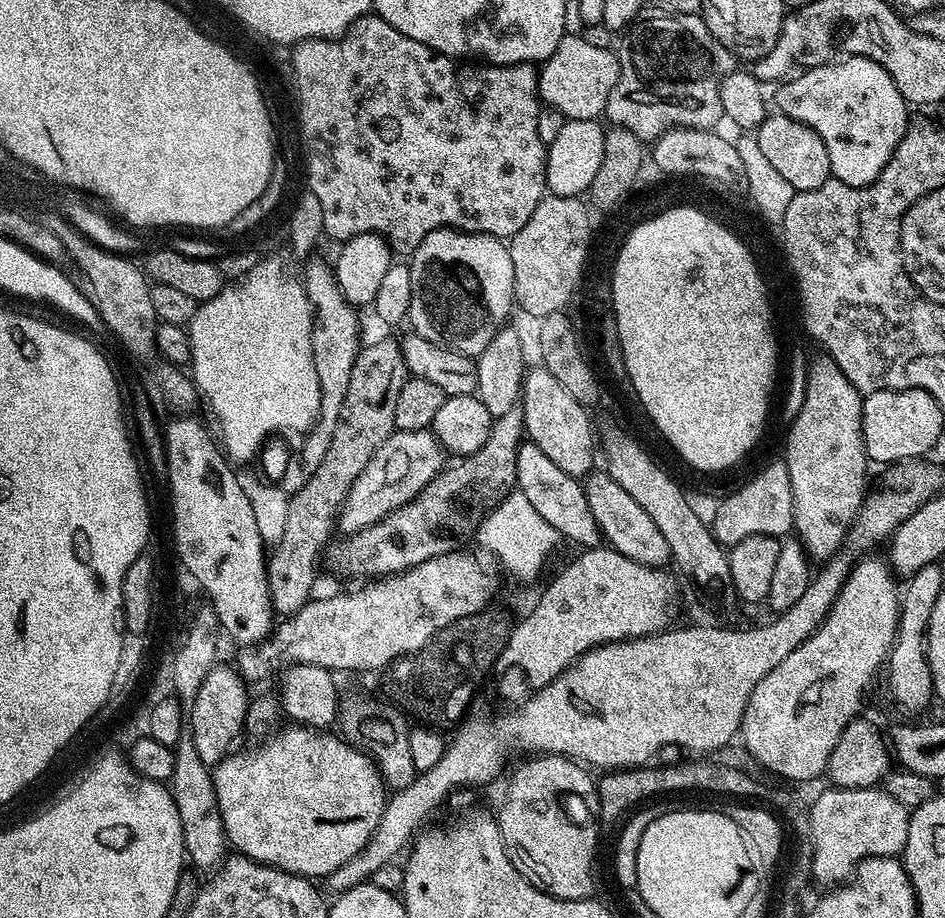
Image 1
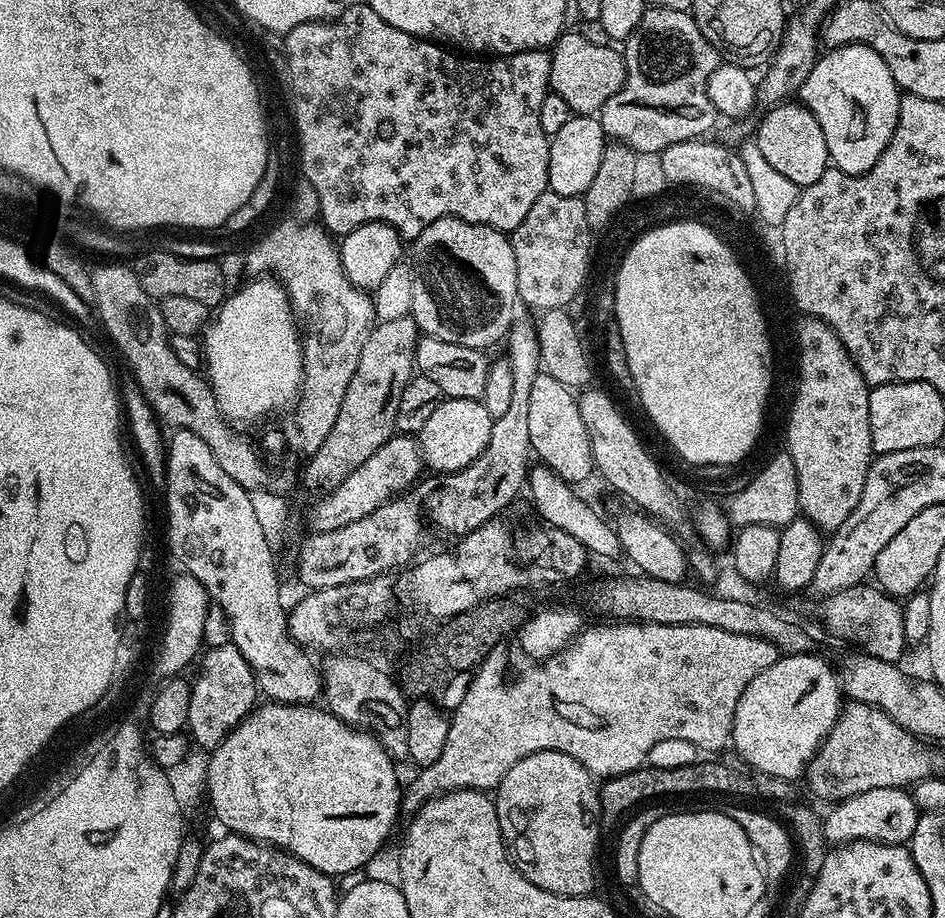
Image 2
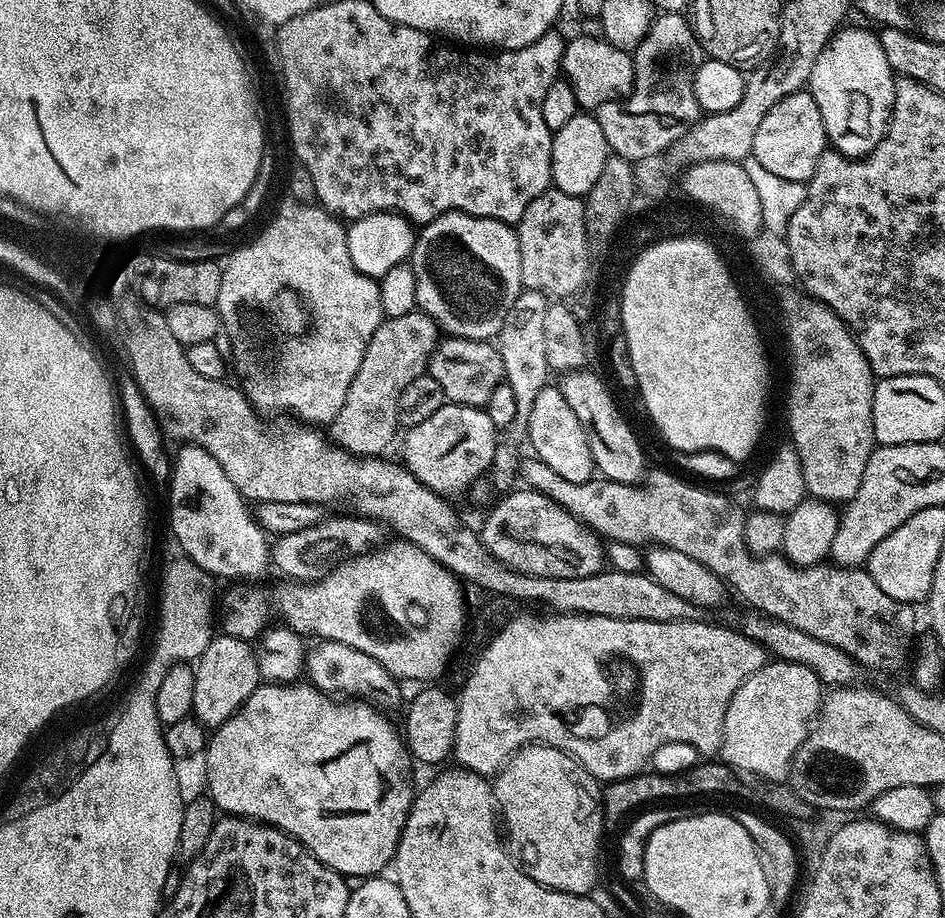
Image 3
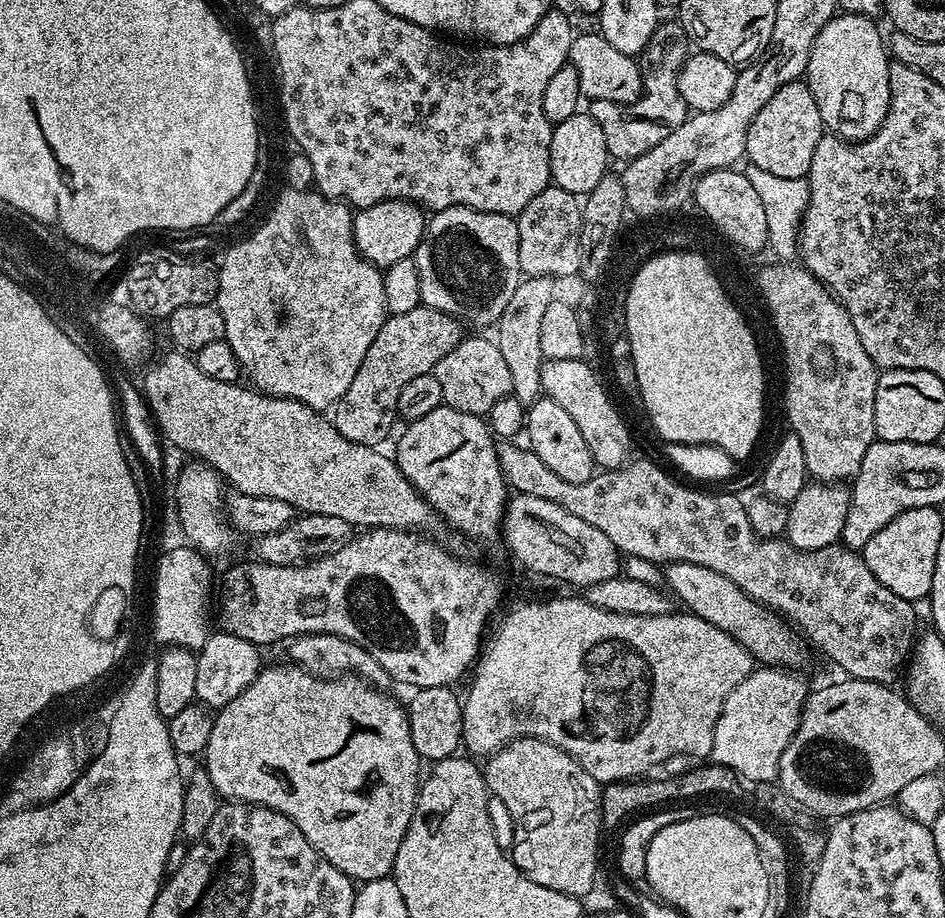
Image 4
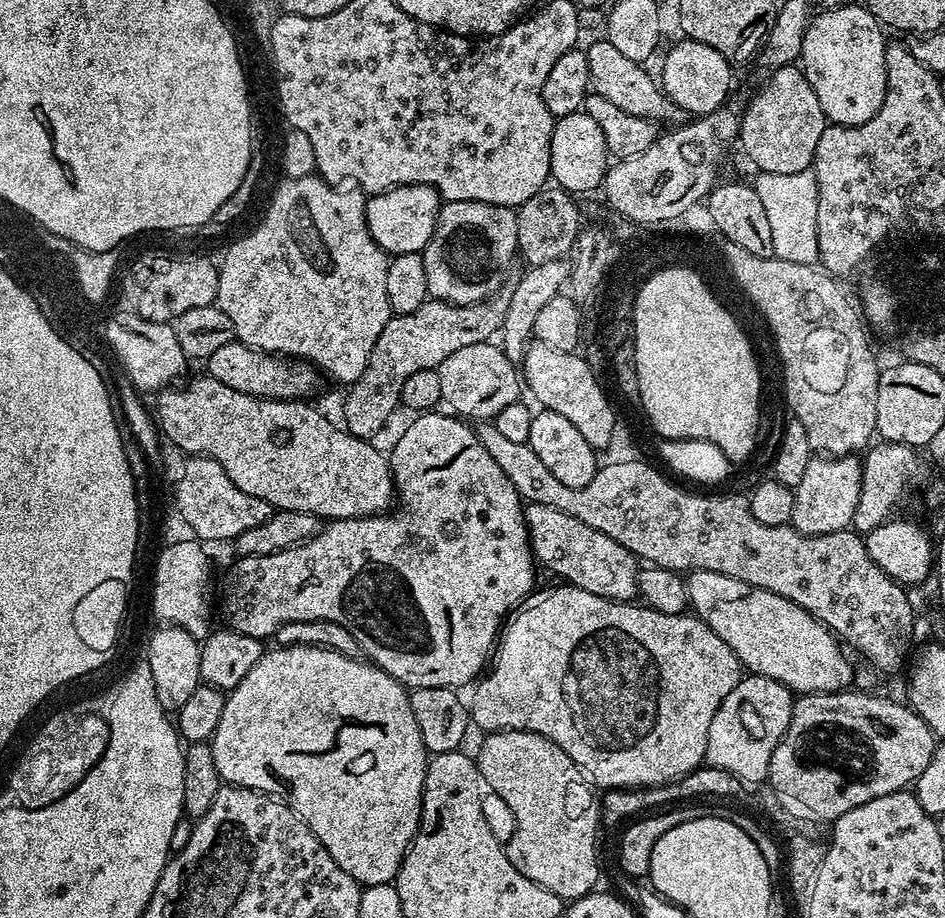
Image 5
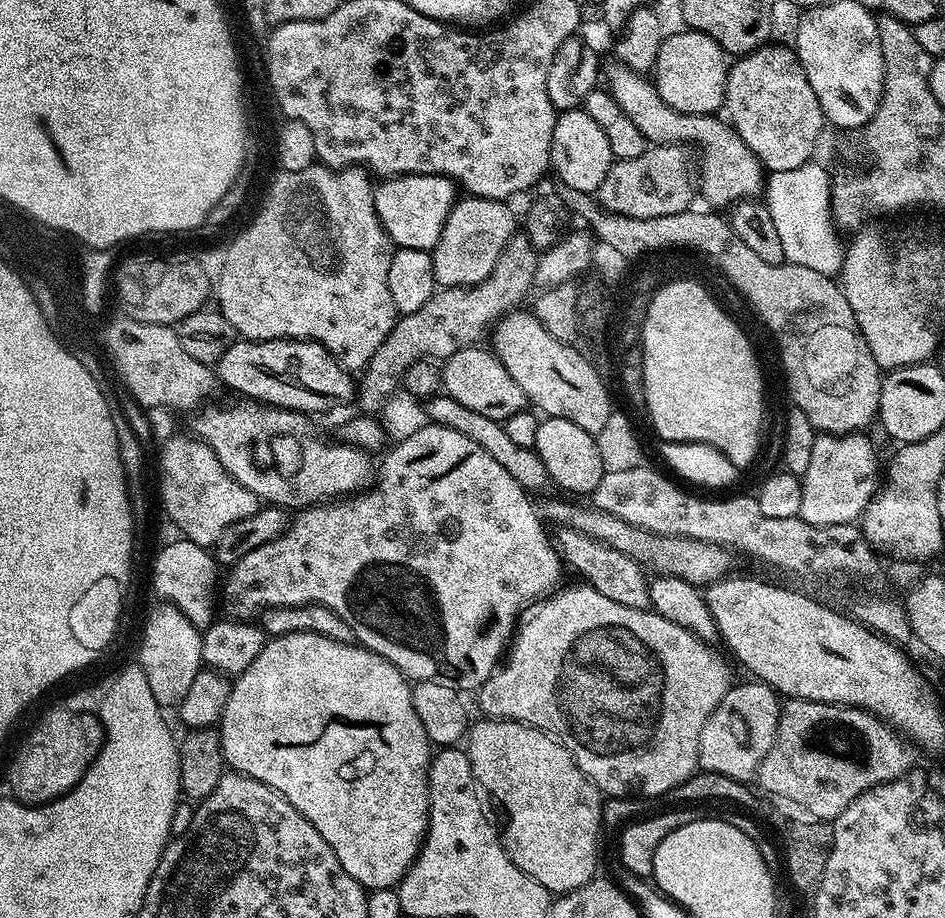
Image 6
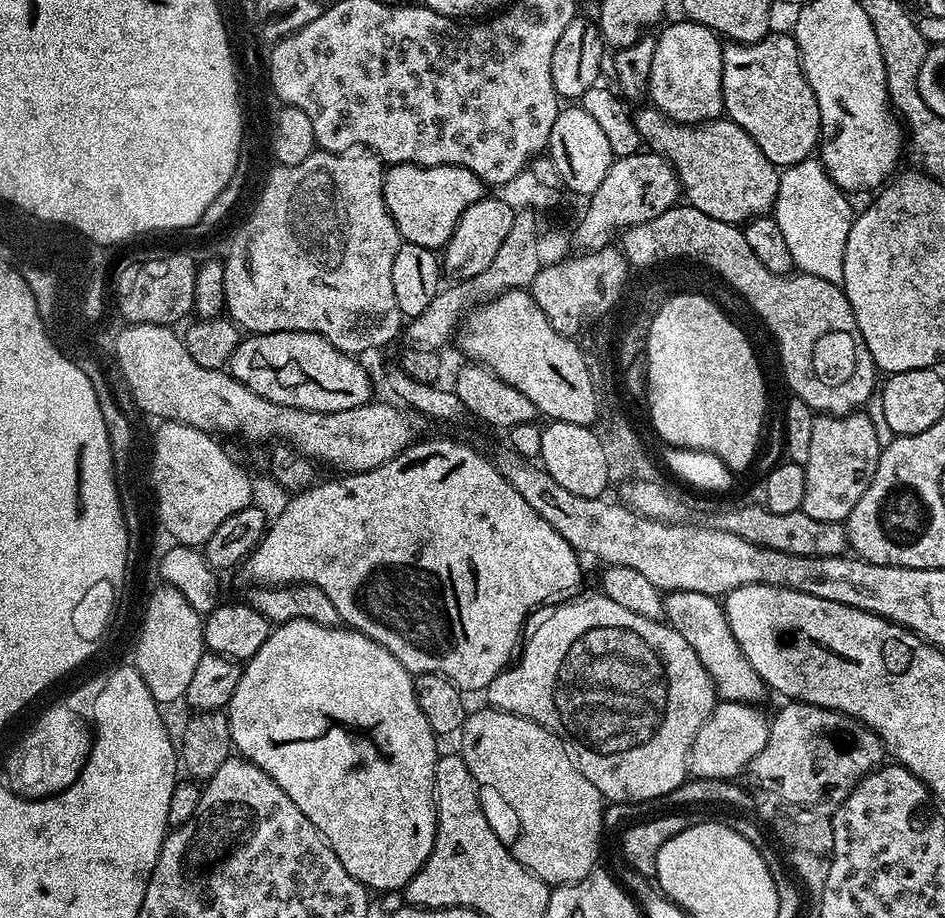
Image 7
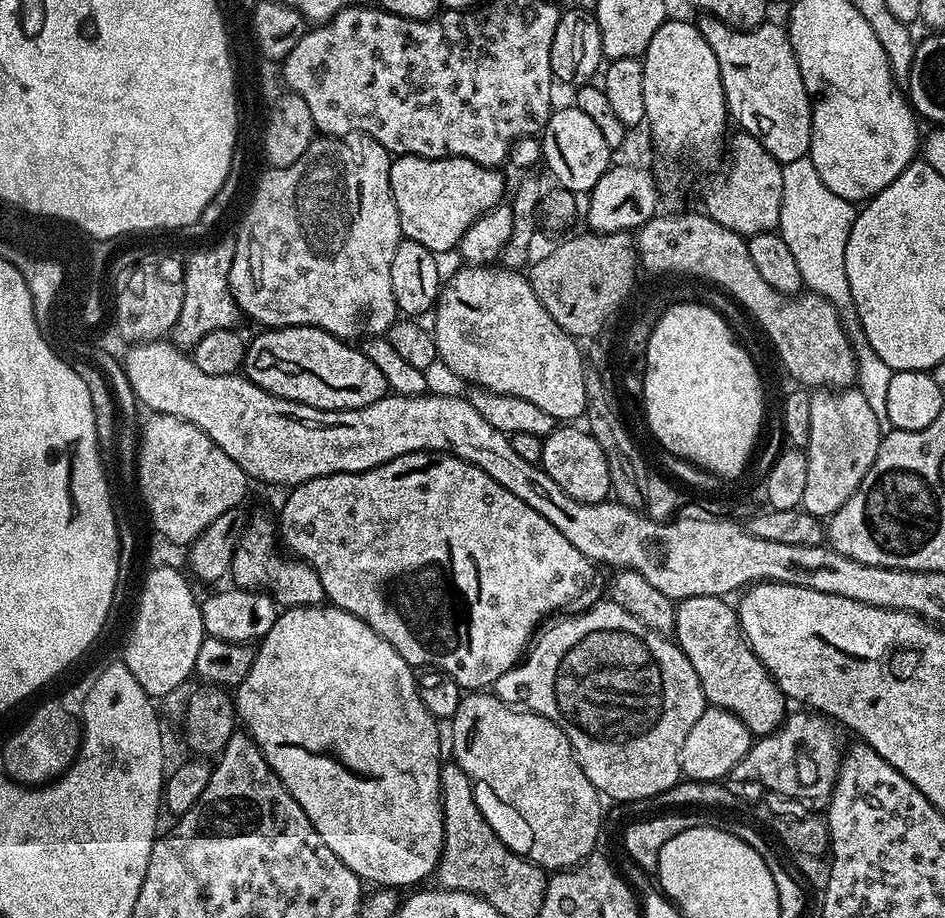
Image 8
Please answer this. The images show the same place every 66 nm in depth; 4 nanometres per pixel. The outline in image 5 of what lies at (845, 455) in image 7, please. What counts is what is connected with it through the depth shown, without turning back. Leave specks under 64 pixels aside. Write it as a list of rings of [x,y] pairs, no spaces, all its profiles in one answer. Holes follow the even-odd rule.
[[[817,455],[806,466],[802,482],[794,489],[794,514],[792,527],[807,536],[834,534],[843,528],[852,528],[854,510],[858,506],[858,494],[862,490],[863,463],[855,455]]]

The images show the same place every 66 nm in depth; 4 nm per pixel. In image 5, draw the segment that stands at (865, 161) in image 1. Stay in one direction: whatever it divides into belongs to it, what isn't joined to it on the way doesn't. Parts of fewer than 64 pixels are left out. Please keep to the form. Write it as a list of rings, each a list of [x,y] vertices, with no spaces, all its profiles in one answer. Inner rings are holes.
[[[859,3],[841,8],[820,10],[808,21],[808,29],[802,38],[799,67],[810,82],[814,94],[818,94],[818,102],[822,105],[825,117],[834,124],[865,124],[878,110],[886,94],[886,43],[885,29],[868,13],[867,7]]]

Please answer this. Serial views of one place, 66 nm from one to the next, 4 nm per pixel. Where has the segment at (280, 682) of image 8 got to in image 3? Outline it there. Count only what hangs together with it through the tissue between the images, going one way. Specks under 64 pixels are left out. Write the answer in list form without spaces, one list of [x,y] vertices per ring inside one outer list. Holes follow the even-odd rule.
[[[293,682],[290,684],[261,683],[259,688],[242,702],[242,706],[222,726],[218,726],[207,737],[206,747],[202,753],[204,760],[204,772],[208,775],[208,792],[213,804],[221,813],[230,816],[243,816],[246,820],[255,820],[258,824],[268,824],[271,828],[280,828],[288,836],[299,840],[318,862],[322,862],[327,868],[333,868],[345,878],[371,878],[385,871],[384,867],[393,863],[396,847],[400,841],[400,835],[404,829],[404,823],[408,817],[408,811],[412,809],[414,787],[408,781],[408,764],[410,757],[401,733],[391,724],[389,717],[379,708],[373,708],[363,702],[345,702],[340,698],[333,698],[324,692],[320,692],[307,682]]]

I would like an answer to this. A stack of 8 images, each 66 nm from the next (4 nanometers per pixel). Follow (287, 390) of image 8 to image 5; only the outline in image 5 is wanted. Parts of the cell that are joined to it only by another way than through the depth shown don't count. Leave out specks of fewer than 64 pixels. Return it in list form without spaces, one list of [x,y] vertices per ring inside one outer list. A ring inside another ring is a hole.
[[[233,342],[214,350],[206,362],[207,375],[218,382],[251,396],[267,396],[270,400],[307,401],[320,388],[322,376],[311,364],[295,358],[285,358],[256,349],[239,342]]]

